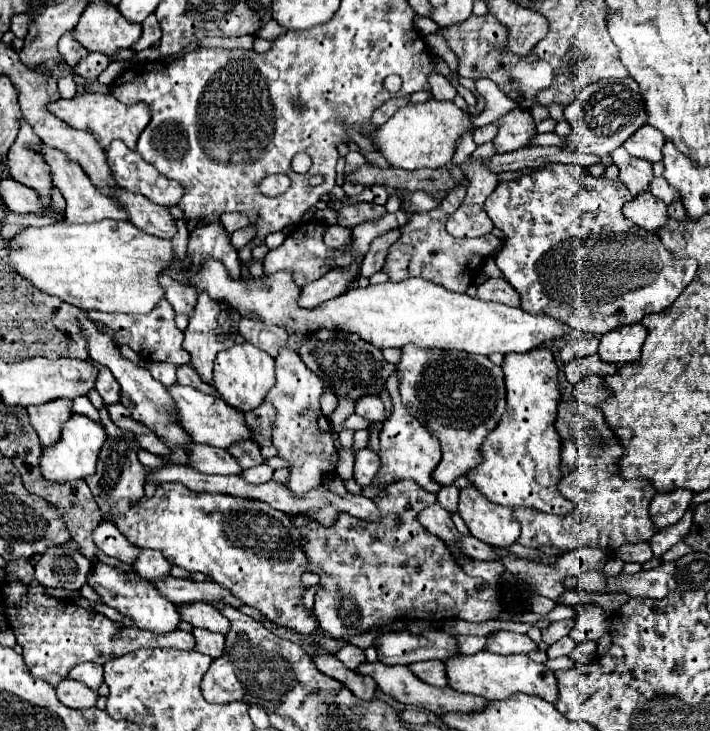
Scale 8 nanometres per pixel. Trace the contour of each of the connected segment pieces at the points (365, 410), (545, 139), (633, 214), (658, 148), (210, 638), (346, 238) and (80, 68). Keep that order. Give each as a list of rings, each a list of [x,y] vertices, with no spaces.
[[[368,394],[368,396],[362,396],[360,402],[356,402],[356,414],[364,416],[364,418],[370,420],[372,424],[386,420],[382,400],[380,400],[378,396],[370,396],[370,394]]]
[[[554,132],[537,134],[534,138],[532,138],[531,145],[563,147],[565,145],[565,140],[564,138],[556,135]]]
[[[650,192],[640,194],[632,202],[628,202],[622,212],[630,222],[634,222],[636,226],[642,226],[644,230],[654,232],[654,234],[658,232],[660,226],[664,226],[668,222],[668,206],[664,202],[660,202],[656,196],[652,196]]]
[[[648,124],[642,126],[636,134],[632,134],[632,138],[624,142],[624,148],[628,150],[630,156],[644,158],[650,162],[662,160],[662,146],[664,146],[664,136],[660,134],[660,130]]]
[[[192,628],[192,636],[196,638],[196,652],[208,654],[210,658],[218,658],[224,652],[224,634]]]
[[[330,226],[324,236],[324,242],[330,248],[340,248],[340,250],[344,250],[344,246],[348,246],[350,240],[352,240],[352,230],[342,228],[342,226]]]
[[[90,52],[76,68],[74,72],[84,78],[86,84],[94,84],[98,80],[98,76],[106,70],[106,66],[110,64],[110,58],[104,56],[104,54],[98,54],[98,52]]]

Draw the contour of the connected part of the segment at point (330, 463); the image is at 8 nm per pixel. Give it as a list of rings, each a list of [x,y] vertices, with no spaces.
[[[282,348],[276,358],[276,386],[268,392],[266,400],[272,402],[278,410],[272,444],[278,448],[278,456],[286,458],[292,464],[290,480],[286,486],[298,496],[306,494],[318,484],[324,484],[338,464],[338,448],[334,446],[332,428],[320,410],[322,390],[322,380],[312,374],[312,370],[304,366],[304,362],[300,362],[300,356],[290,348]]]

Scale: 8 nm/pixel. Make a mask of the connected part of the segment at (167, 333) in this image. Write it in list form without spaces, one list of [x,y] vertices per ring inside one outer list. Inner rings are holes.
[[[162,300],[152,312],[140,314],[140,316],[104,314],[104,312],[96,312],[96,310],[90,310],[88,314],[90,314],[90,318],[94,322],[100,322],[100,324],[104,324],[104,326],[108,326],[108,328],[112,328],[116,332],[114,340],[116,340],[118,346],[128,344],[146,362],[170,362],[174,366],[190,364],[190,354],[186,354],[186,350],[182,348],[184,334],[176,328],[176,324],[174,324],[174,310],[172,310],[172,306],[166,300]]]

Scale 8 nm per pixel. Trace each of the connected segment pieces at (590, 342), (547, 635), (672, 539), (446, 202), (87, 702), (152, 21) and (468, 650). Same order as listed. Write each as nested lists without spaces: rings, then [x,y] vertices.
[[[576,336],[572,340],[568,340],[568,344],[560,350],[560,358],[564,364],[568,364],[572,358],[580,358],[580,356],[588,356],[588,354],[596,354],[598,350],[598,338],[596,336]]]
[[[568,618],[568,620],[562,620],[562,622],[554,622],[552,626],[548,626],[544,632],[542,632],[542,640],[552,646],[556,640],[560,640],[562,636],[568,636],[572,632],[572,628],[576,626],[576,618]]]
[[[680,520],[678,524],[666,528],[666,530],[656,532],[656,534],[652,536],[652,540],[650,540],[652,550],[654,550],[654,558],[650,558],[648,562],[644,562],[642,568],[648,570],[648,568],[654,568],[654,566],[660,566],[660,564],[662,564],[662,560],[660,560],[662,554],[664,554],[666,550],[670,550],[674,544],[678,544],[680,540],[684,540],[684,536],[688,534],[690,526],[692,526],[692,520]]]
[[[458,186],[440,202],[436,210],[428,210],[428,214],[416,212],[412,214],[412,218],[408,218],[408,222],[400,228],[402,236],[390,246],[388,252],[384,272],[389,276],[389,280],[398,282],[410,277],[423,277],[436,284],[444,284],[444,288],[452,292],[464,292],[474,282],[474,278],[480,274],[482,262],[500,248],[500,240],[492,234],[472,240],[460,240],[446,232],[444,226],[448,216],[454,212],[454,200],[464,198],[464,192],[466,188]]]
[[[62,680],[62,684],[56,686],[56,694],[58,694],[58,700],[68,706],[68,708],[92,708],[96,704],[96,698],[98,694],[94,690],[90,690],[88,686],[84,686],[82,682],[76,682],[76,680]]]
[[[150,14],[150,16],[142,22],[142,36],[140,36],[140,42],[136,42],[136,46],[134,46],[132,50],[140,52],[140,50],[144,50],[144,48],[150,48],[150,46],[154,46],[154,44],[160,40],[160,36],[162,36],[160,24],[158,24],[156,16]]]
[[[454,636],[454,638],[462,654],[476,654],[486,646],[486,636]]]

